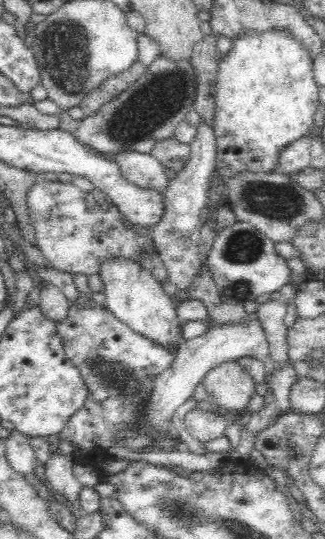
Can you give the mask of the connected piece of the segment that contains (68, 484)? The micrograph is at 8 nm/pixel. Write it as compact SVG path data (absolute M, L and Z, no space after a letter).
M50 454L45 463L45 479L50 483L50 489L58 491L57 495L62 495L68 503L82 510L79 497L83 490L83 485L72 474L73 456L67 457L62 454Z

